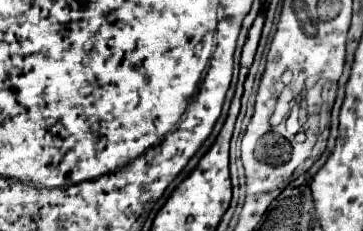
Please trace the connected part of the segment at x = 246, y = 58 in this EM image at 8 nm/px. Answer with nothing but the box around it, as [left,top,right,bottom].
[239,16,263,80]

